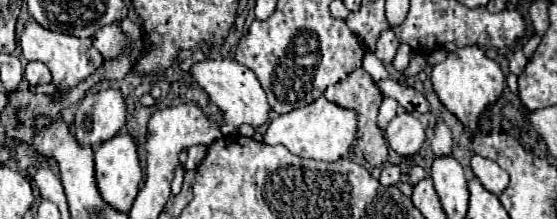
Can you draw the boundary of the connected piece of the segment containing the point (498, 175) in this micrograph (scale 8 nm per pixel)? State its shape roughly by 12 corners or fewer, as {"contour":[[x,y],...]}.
{"contour":[[473,156],[471,168],[481,184],[499,196],[509,174],[493,160]]}

